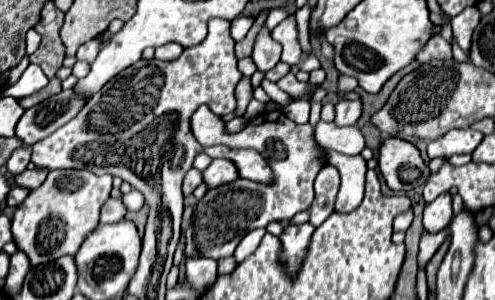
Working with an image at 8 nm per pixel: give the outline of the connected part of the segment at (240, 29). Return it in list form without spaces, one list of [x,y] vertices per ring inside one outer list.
[[[242,16],[242,18],[232,20],[232,24],[230,24],[230,36],[232,36],[232,40],[234,42],[240,42],[248,34],[250,28],[252,28],[252,18]]]

